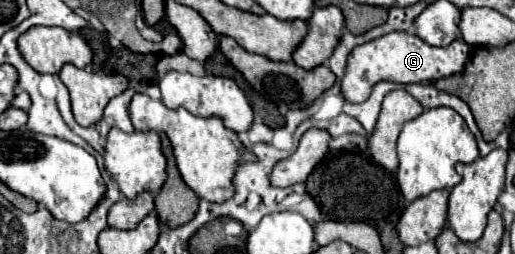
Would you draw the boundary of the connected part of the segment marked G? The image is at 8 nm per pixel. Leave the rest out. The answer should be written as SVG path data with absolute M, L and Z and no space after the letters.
M395 31L363 43L355 47L347 59L345 77L341 81L341 93L345 101L363 103L367 95L371 95L371 87L379 81L393 81L393 83L433 83L435 79L443 79L447 75L455 75L455 71L463 71L463 63L467 63L471 49L463 39L453 41L449 47L433 47L427 45L421 37L405 31Z

